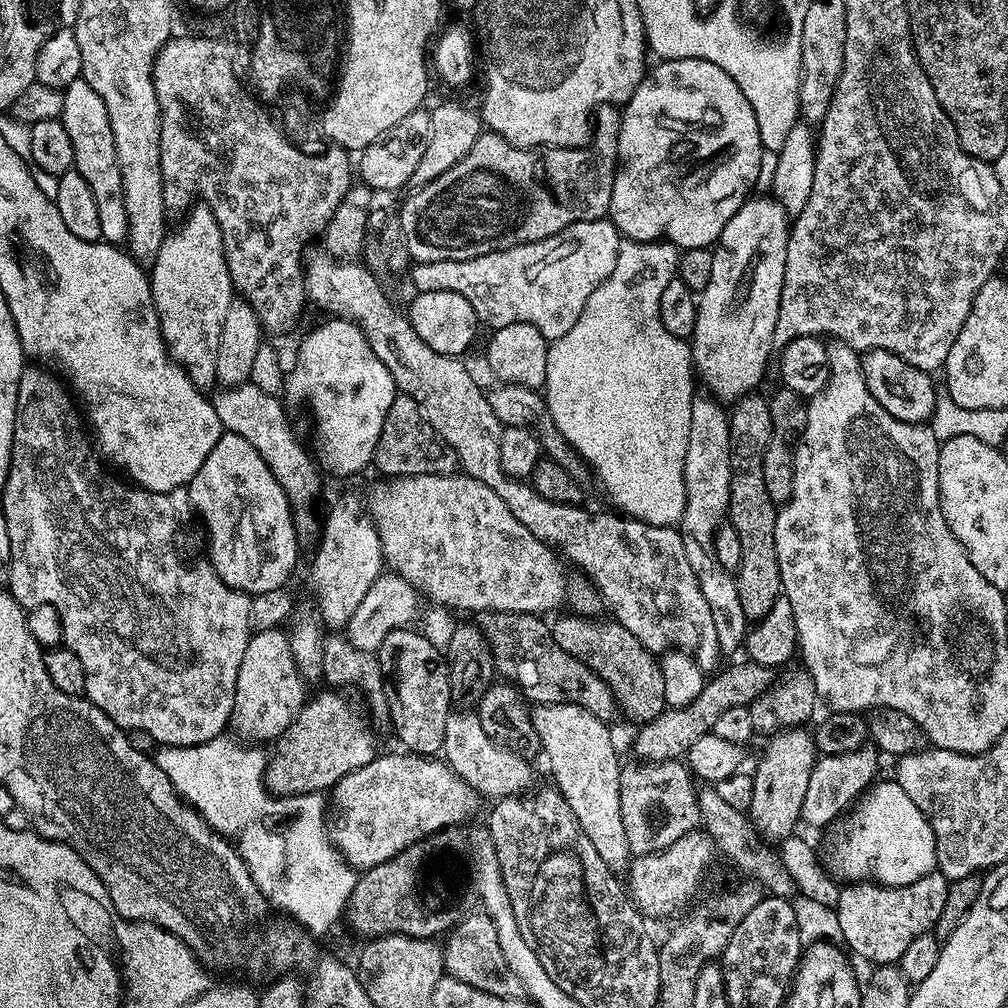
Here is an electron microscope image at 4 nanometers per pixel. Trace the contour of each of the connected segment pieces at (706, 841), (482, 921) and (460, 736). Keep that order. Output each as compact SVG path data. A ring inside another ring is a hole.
M691 832L666 850L635 857L629 863L626 873L626 891L641 916L649 921L664 920L675 912L683 913L693 903L691 900L695 898L712 859L717 859L717 856L716 843L709 838L707 832Z
M469 914L447 933L443 941L444 971L456 980L466 982L486 994L516 998L521 995L520 980L508 969L498 944L494 922L483 914ZM448 940L448 941L447 941Z
M453 710L448 713L442 756L481 797L518 796L533 787L532 768L528 765L531 763L517 752L511 752L506 746L494 742L494 738L482 730L482 722L475 711Z

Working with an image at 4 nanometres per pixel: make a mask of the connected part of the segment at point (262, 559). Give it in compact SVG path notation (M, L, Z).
M225 432L218 438L214 450L206 454L202 470L194 474L186 487L193 509L198 513L202 524L204 519L204 524L208 527L208 540L212 543L210 559L222 582L253 597L264 591L283 589L296 568L298 529L292 518L292 507L286 498L286 490L280 485L262 454L258 454L258 450L254 450L254 446L246 442L246 438L233 432Z

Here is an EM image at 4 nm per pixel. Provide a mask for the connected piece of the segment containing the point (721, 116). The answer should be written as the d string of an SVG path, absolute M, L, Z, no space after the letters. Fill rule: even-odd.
M682 58L681 60L660 60L645 71L644 78L634 90L632 97L623 105L620 114L620 133L618 134L618 163L614 190L610 198L608 216L613 226L620 231L621 237L629 240L647 240L649 242L667 241L676 245L677 249L712 248L719 240L722 230L726 230L726 222L738 214L744 201L753 195L752 187L760 176L760 159L764 156L765 141L758 134L758 120L754 118L754 110L750 102L746 102L746 94L738 90L738 82L722 70L722 66L714 66L714 62L702 62L698 58Z

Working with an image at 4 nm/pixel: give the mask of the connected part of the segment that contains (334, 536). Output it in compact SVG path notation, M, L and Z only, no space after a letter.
M348 496L341 504L336 504L328 512L324 522L324 538L320 542L320 549L316 552L316 561L312 564L312 584L316 587L315 607L320 610L320 618L332 630L343 629L350 622L350 614L358 610L362 598L374 586L374 582L385 571L386 561L380 541L376 523L366 511L365 505L356 496Z

